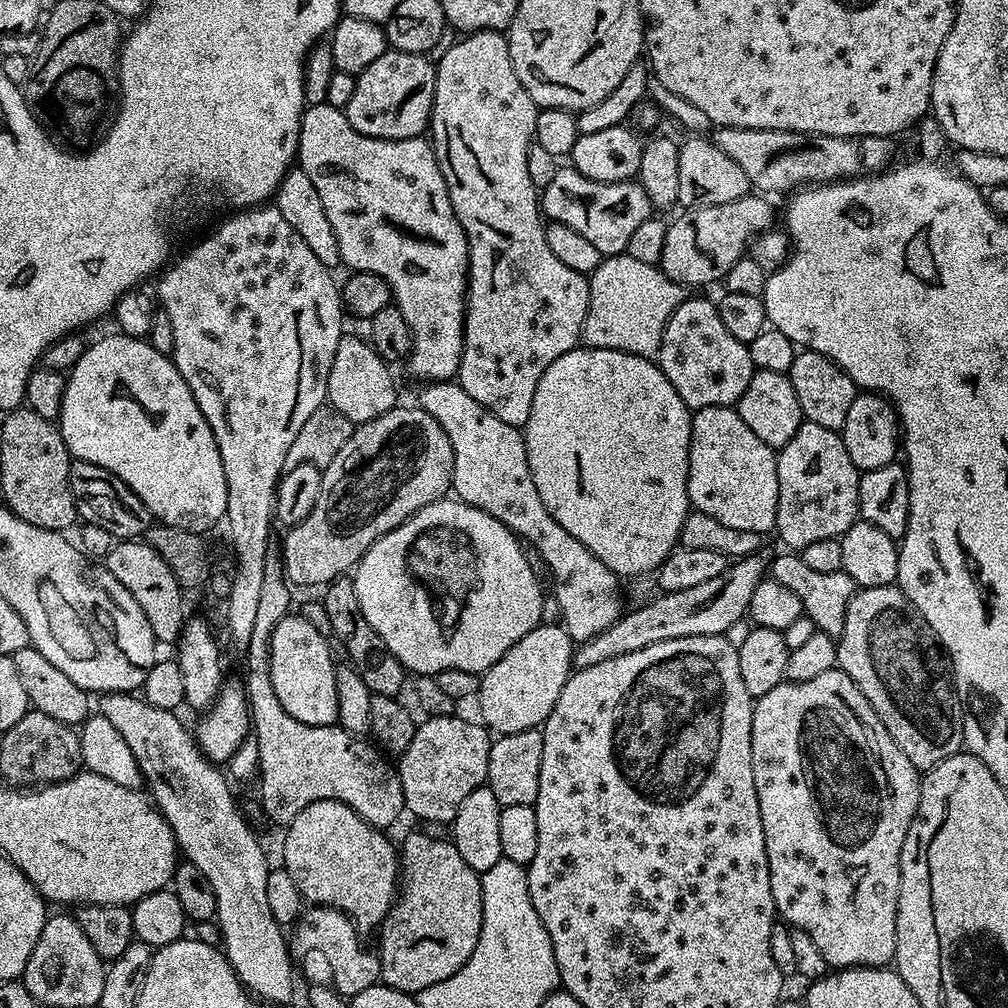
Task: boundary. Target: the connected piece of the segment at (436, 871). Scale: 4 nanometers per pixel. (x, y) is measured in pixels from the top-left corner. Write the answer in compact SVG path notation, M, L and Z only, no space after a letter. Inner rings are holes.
M414 830L405 838L404 845L402 843L399 845L398 859L400 861L398 895L396 901L392 903L392 909L388 911L387 918L384 919L384 923L378 929L378 937L380 936L380 976L378 976L378 980L379 983L385 984L387 988L415 994L434 986L434 982L442 982L458 970L462 970L462 966L466 966L466 962L474 954L474 946L478 946L478 938L482 930L481 873L475 872L470 866L466 866L466 861L462 858L462 854L458 854L458 850L451 839L428 837L420 830Z

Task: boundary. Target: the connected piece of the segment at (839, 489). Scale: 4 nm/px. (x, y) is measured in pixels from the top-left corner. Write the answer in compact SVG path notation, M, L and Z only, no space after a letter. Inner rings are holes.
M805 420L798 426L794 438L779 449L778 466L778 514L775 535L780 535L783 547L799 550L810 542L822 542L822 538L839 538L860 515L858 506L858 482L860 469L850 462L850 453L840 432L826 430L826 426Z

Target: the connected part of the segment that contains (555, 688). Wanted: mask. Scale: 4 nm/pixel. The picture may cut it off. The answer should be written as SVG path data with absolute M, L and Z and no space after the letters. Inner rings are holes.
M539 623L530 634L518 638L518 642L480 676L479 719L484 727L501 736L540 728L574 671L573 651L574 642L561 625Z

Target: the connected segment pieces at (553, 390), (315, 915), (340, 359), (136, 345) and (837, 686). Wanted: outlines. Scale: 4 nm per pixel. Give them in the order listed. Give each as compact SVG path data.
M577 346L562 354L562 358L554 358L550 366L546 366L546 374L538 378L538 390L534 390L534 403L530 406L530 418L522 429L526 458L530 466L530 474L534 478L534 486L538 486L538 494L550 514L554 514L554 522L563 526L570 535L578 538L602 566L606 566L617 578L624 576L640 576L643 572L655 573L664 559L680 543L682 522L686 522L690 511L688 502L688 467L690 466L690 438L692 437L692 412L678 398L678 390L670 386L670 378L662 374L659 363L646 356L635 356L629 352L606 350L605 348L589 348Z
M308 906L301 912L300 919L291 925L287 937L288 953L292 956L295 967L304 971L308 982L330 982L331 987L341 996L351 998L358 991L354 962L360 962L364 958L364 948L359 939L361 937L356 926L346 913L339 912L336 908Z
M341 335L338 342L338 350L334 350L334 362L330 362L330 378L328 379L327 403L336 408L346 418L350 418L353 425L359 426L386 414L390 409L397 407L396 384L392 381L392 368L388 361L384 360L367 339L359 340L356 336Z
M115 335L104 336L101 340L94 341L93 344L89 343L81 357L78 358L77 364L67 373L58 427L68 447L68 455L73 460L102 466L102 470L110 470L110 474L122 478L122 482L126 482L126 486L130 486L130 490L134 490L134 494L138 494L138 498L142 498L142 502L148 508L148 513L159 523L190 532L207 533L207 528L212 528L219 520L221 523L225 519L228 510L226 474L222 466L218 442L214 438L202 410L198 410L198 402L194 402L194 394L190 390L190 386L186 386L186 378L182 378L182 374L177 370L171 356L158 354L158 350L154 350L154 346L149 344L147 339L139 336Z
M834 667L826 674L809 680L788 680L774 686L767 694L755 697L752 706L752 765L754 766L754 790L758 794L758 810L762 810L762 834L766 834L766 858L770 866L770 890L774 894L777 917L792 928L801 928L814 938L822 958L826 958L829 969L882 968L891 965L896 958L896 919L898 918L898 890L900 889L900 859L902 842L914 822L920 797L921 773L898 750L894 738L882 726L878 714L866 702L866 694L854 686L852 679Z

